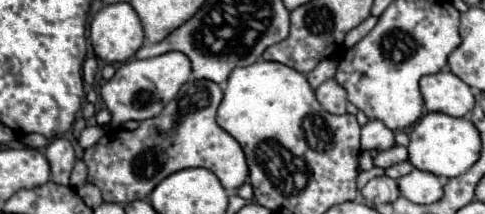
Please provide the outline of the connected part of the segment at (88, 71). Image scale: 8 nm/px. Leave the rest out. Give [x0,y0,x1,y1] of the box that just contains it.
[82,57,98,84]

